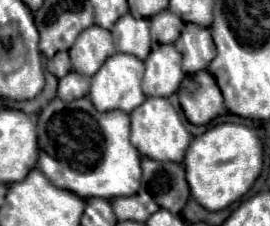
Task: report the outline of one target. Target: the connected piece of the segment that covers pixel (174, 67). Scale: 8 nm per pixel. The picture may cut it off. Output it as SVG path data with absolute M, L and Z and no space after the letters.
M156 45L146 63L142 91L146 97L170 97L178 91L184 73L180 69L182 55L176 51L174 45Z

